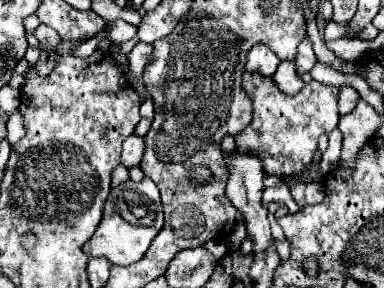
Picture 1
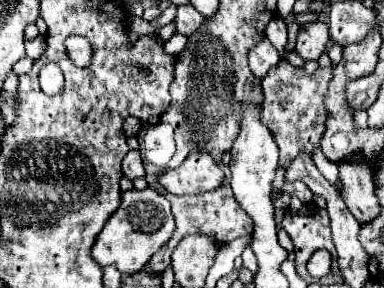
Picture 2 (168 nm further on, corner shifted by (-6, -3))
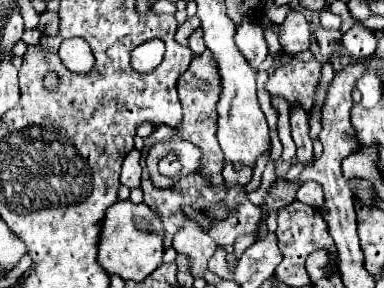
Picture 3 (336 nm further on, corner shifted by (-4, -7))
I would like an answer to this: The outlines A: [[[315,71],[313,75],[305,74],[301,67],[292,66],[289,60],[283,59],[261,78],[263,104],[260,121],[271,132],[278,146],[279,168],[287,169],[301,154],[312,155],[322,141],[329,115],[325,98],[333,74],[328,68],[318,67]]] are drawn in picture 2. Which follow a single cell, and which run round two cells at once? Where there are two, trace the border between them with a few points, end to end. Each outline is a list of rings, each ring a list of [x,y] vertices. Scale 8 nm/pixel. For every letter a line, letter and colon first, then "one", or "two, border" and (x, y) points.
A: one

